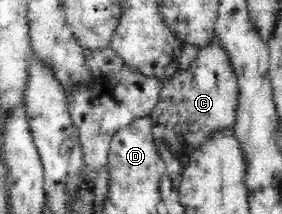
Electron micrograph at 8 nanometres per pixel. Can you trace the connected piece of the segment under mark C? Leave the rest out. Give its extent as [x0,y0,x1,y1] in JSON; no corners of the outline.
[151,38,239,166]

